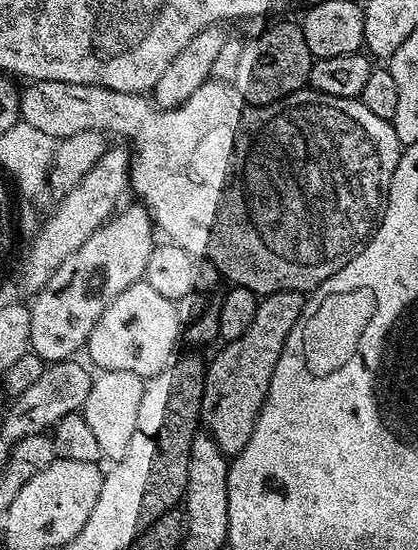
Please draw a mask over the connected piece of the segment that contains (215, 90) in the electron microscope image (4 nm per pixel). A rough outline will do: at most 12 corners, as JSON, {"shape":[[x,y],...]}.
{"shape":[[31,81],[22,122],[135,142],[168,240],[257,297],[370,241],[401,145],[358,99],[179,107]]}

